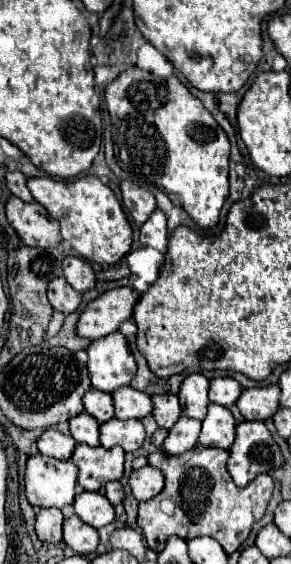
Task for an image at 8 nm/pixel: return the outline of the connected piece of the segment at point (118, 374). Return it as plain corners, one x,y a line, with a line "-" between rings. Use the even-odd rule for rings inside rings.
111,333
99,341
91,341
87,355
93,389
113,393
115,389
129,385
137,373
135,357
131,355
127,339
121,333

